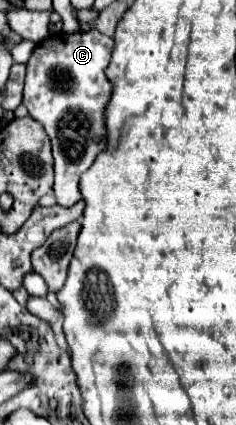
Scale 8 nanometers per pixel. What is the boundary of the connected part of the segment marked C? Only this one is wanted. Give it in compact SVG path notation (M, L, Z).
M99 30L89 32L75 32L75 34L55 34L35 46L29 62L27 62L27 78L25 78L25 92L23 104L29 110L29 116L41 122L45 128L55 158L55 186L53 192L57 196L57 204L73 206L81 200L79 178L81 174L93 164L93 160L105 152L107 148L107 128L105 128L105 108L111 98L113 84L107 78L107 64L111 62L111 52L115 48L113 38L103 36Z

